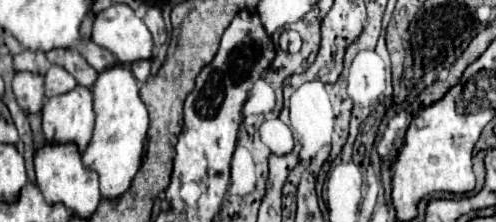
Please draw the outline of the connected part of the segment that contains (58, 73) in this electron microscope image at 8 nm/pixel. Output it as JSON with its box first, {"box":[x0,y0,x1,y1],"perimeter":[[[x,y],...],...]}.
{"box":[45,66,77,98],"perimeter":[[[51,66],[45,74],[45,96],[47,98],[71,92],[71,88],[75,86],[77,86],[77,80],[61,66]]]}

